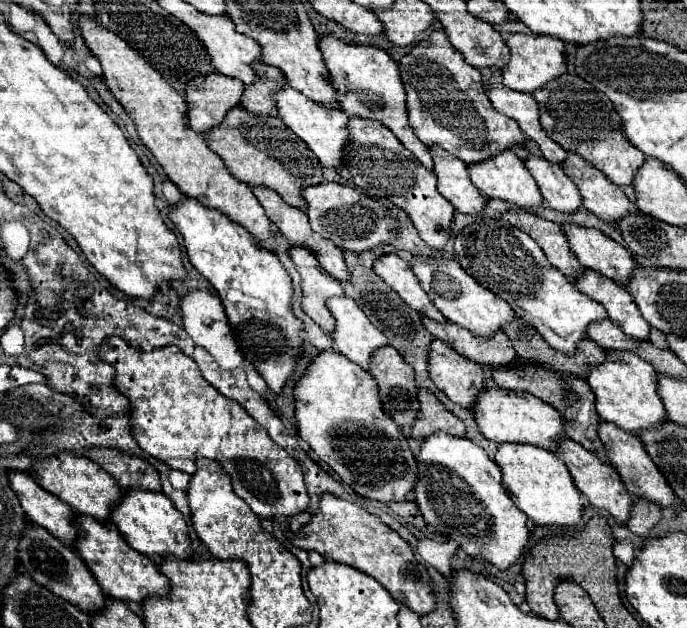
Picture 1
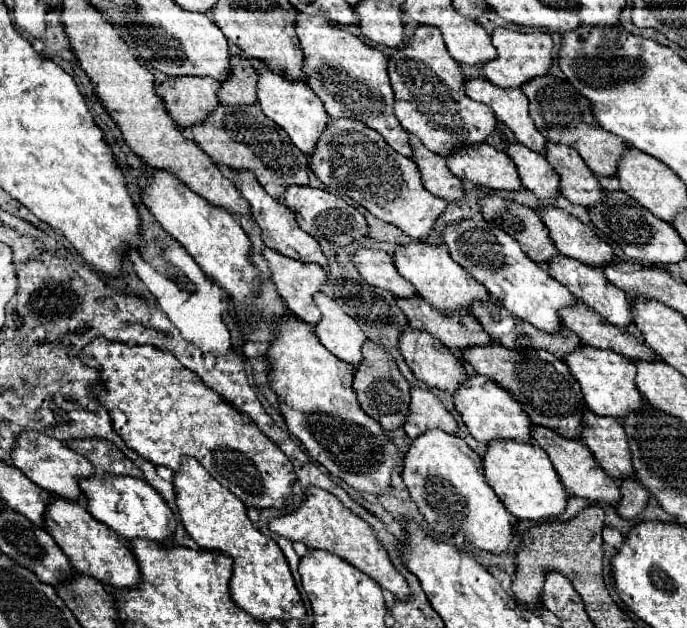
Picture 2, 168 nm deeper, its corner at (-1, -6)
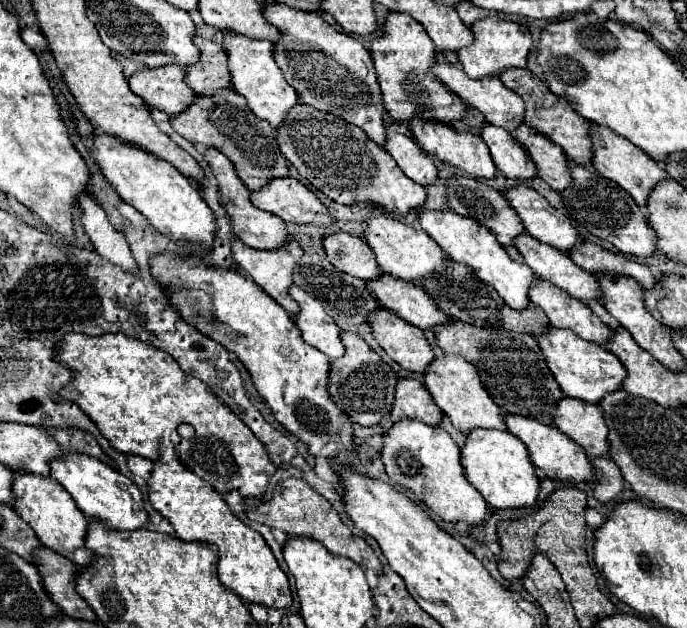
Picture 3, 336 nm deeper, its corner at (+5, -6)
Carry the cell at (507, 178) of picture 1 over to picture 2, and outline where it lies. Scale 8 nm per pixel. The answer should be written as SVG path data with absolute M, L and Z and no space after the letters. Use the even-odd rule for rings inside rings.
M486 142L454 150L446 164L454 176L480 184L490 192L520 190L520 178L512 160Z

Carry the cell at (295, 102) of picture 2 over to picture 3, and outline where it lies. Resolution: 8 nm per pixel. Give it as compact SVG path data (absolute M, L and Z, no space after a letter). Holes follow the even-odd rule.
M226 32L222 48L226 52L230 52L228 62L230 62L230 76L232 76L234 90L248 100L250 110L258 118L266 120L272 128L280 128L284 124L288 112L302 100L300 100L298 92L286 82L284 74L280 72L280 68L274 60L274 46L266 40L260 42L260 40L250 40L250 38L234 34L234 32Z

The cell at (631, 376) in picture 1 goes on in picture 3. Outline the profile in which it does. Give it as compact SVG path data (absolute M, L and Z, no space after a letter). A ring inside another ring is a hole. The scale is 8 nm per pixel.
M550 328L548 334L538 338L538 344L544 352L546 364L550 372L556 376L556 382L560 384L562 392L570 398L584 400L586 404L600 404L606 394L612 394L622 388L622 382L626 378L626 370L622 362L604 346L590 344L582 338L578 338L570 330L556 330Z

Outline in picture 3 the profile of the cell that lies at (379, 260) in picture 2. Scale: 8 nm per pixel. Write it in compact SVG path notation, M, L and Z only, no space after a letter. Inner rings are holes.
M334 232L324 240L324 250L330 264L342 272L348 272L350 276L356 276L364 282L378 280L382 276L372 248L356 236L350 236L346 232Z

